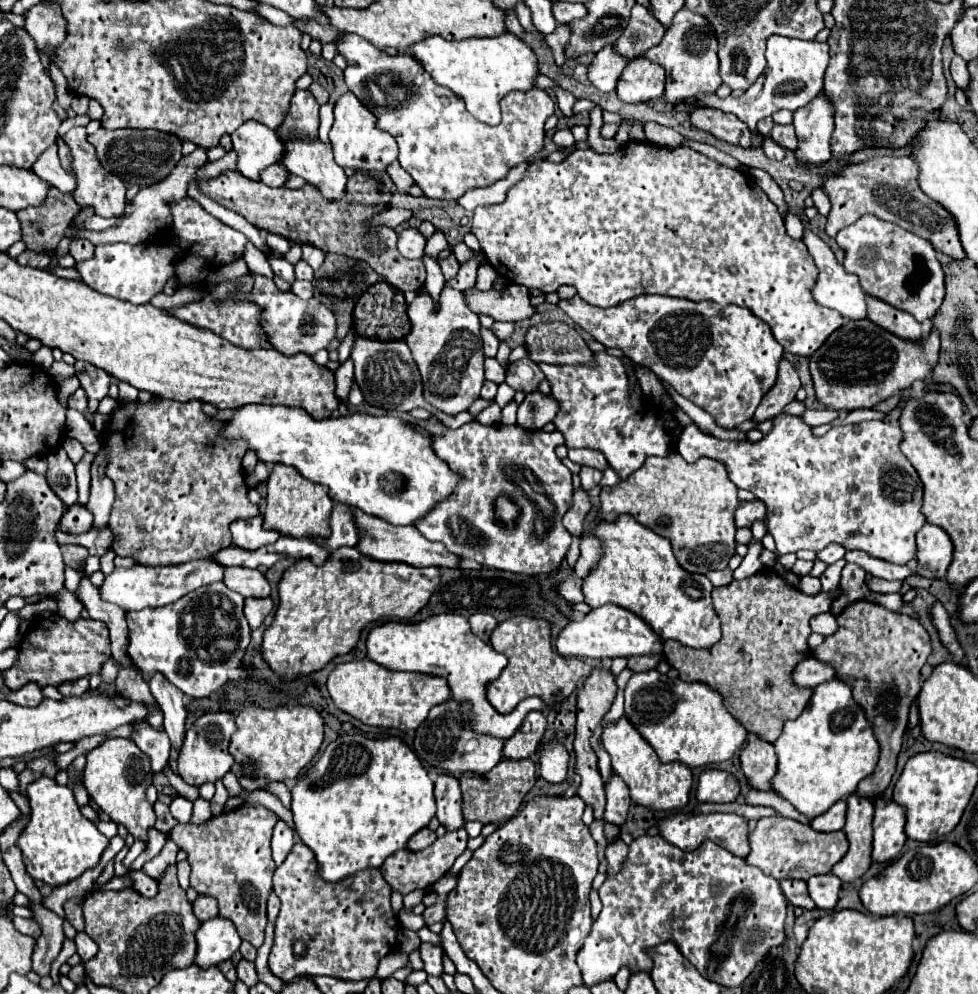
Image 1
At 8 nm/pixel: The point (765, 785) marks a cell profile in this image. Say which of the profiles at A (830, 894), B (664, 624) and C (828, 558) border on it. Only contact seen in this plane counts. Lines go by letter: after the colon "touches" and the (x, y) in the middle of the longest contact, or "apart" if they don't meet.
A: apart
B: apart
C: apart

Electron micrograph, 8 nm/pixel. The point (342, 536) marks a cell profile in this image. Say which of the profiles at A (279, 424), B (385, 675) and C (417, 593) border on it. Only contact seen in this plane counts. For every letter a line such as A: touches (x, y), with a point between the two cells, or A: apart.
A: touches (345, 505)
B: apart
C: touches (343, 546)

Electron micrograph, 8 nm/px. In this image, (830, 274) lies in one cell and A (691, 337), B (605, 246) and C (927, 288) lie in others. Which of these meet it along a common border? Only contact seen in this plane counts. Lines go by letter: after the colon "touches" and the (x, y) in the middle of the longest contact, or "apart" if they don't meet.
A: apart
B: touches (812, 291)
C: touches (856, 276)

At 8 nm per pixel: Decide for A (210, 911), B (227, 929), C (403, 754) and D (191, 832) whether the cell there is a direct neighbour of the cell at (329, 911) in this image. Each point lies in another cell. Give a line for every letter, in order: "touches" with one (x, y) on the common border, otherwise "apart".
A: apart
B: apart
C: touches (319, 872)
D: touches (272, 878)

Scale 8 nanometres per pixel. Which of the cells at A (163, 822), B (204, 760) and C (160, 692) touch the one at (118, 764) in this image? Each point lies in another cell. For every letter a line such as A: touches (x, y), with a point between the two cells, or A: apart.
A: touches (154, 814)
B: apart
C: apart

